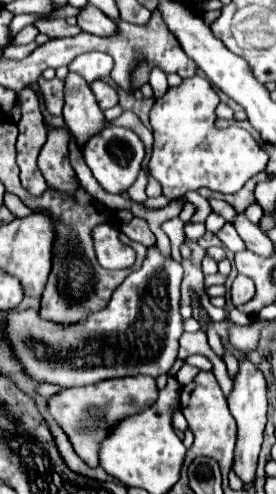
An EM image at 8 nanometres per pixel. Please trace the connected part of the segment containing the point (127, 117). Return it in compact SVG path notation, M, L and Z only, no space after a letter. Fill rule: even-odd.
M124 111L124 113L122 113L118 119L114 119L112 123L132 129L132 131L142 139L142 143L144 143L144 147L146 147L146 159L142 161L142 167L148 169L148 157L150 157L150 153L152 153L152 143L154 143L152 131L148 131L148 129L142 125L142 121L140 121L132 111Z

